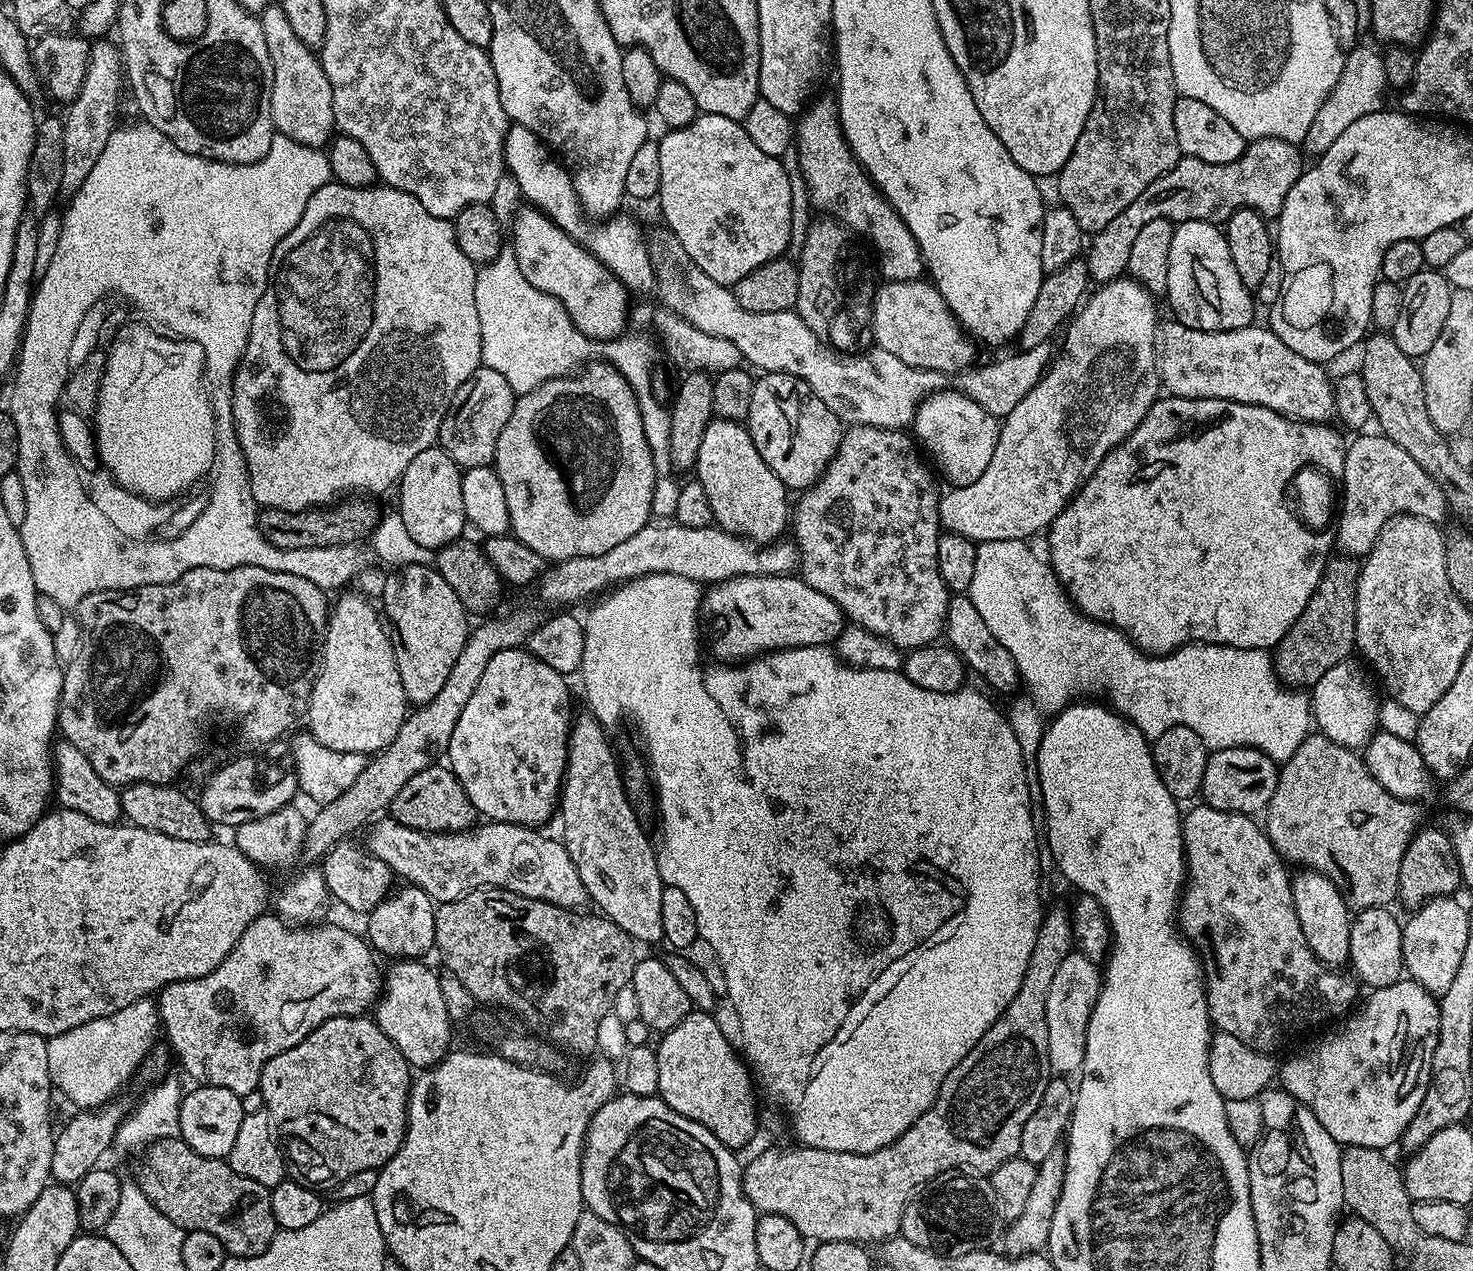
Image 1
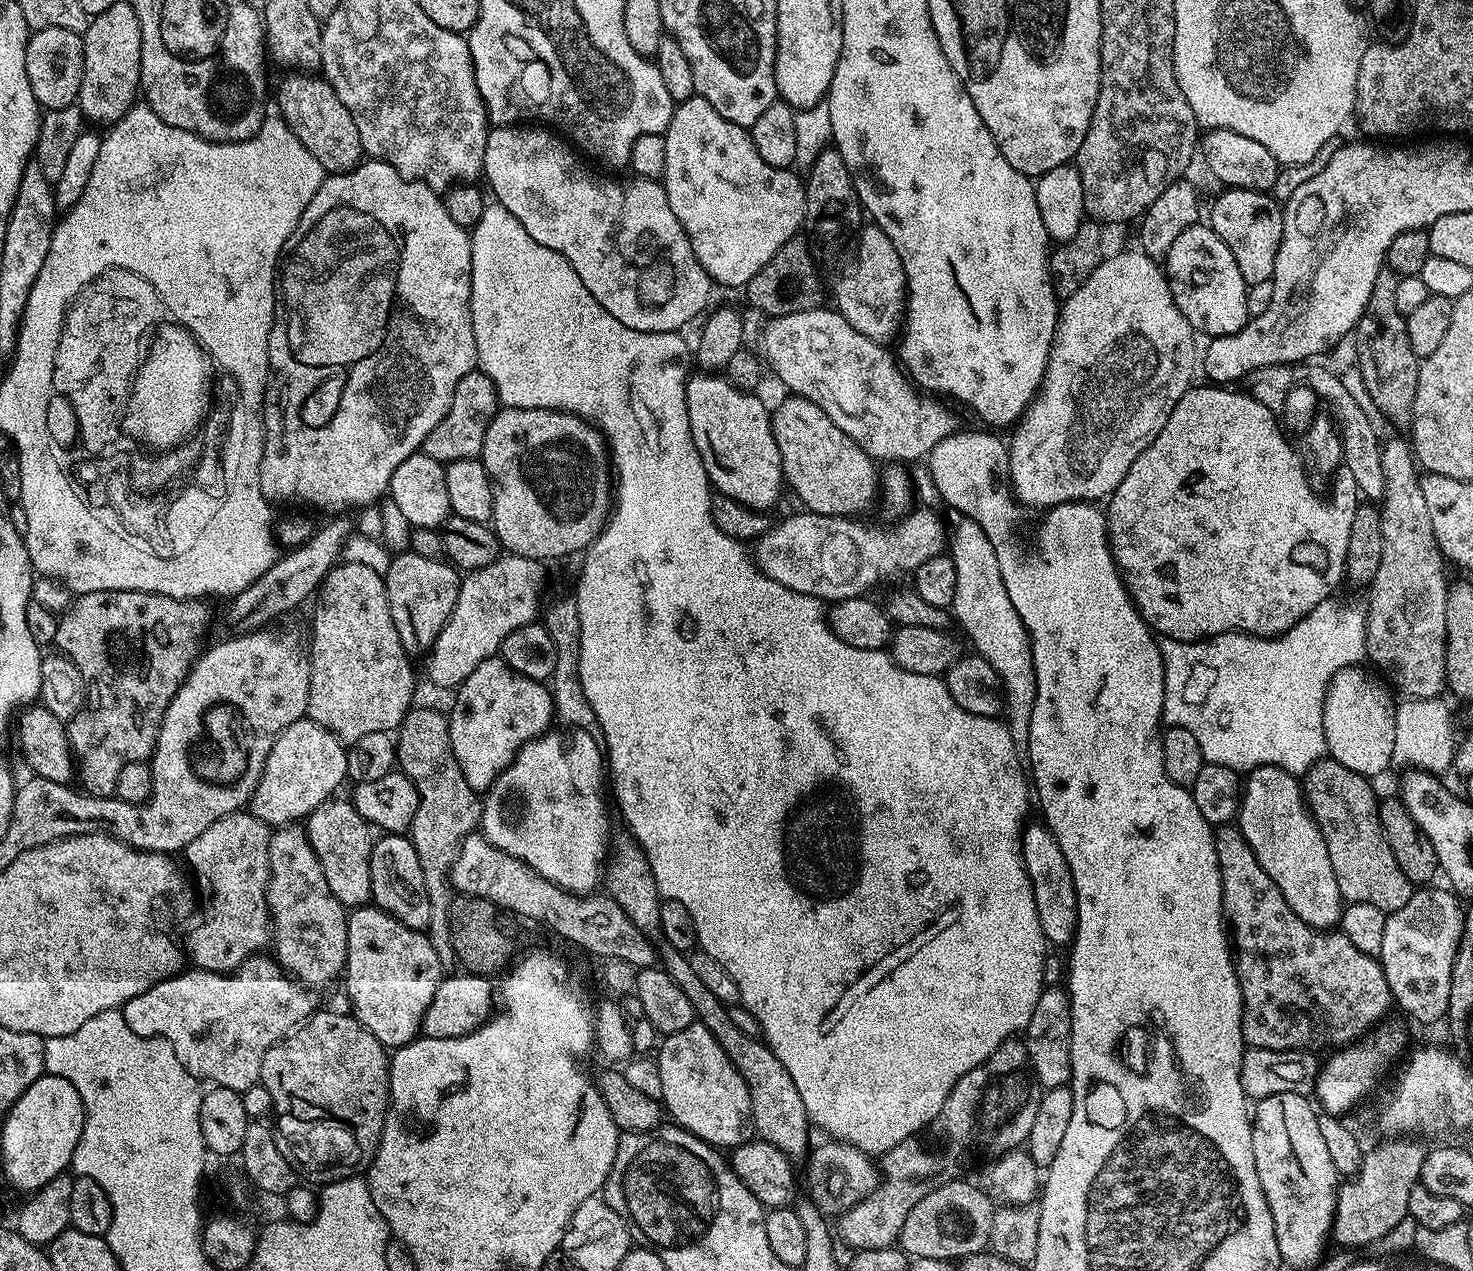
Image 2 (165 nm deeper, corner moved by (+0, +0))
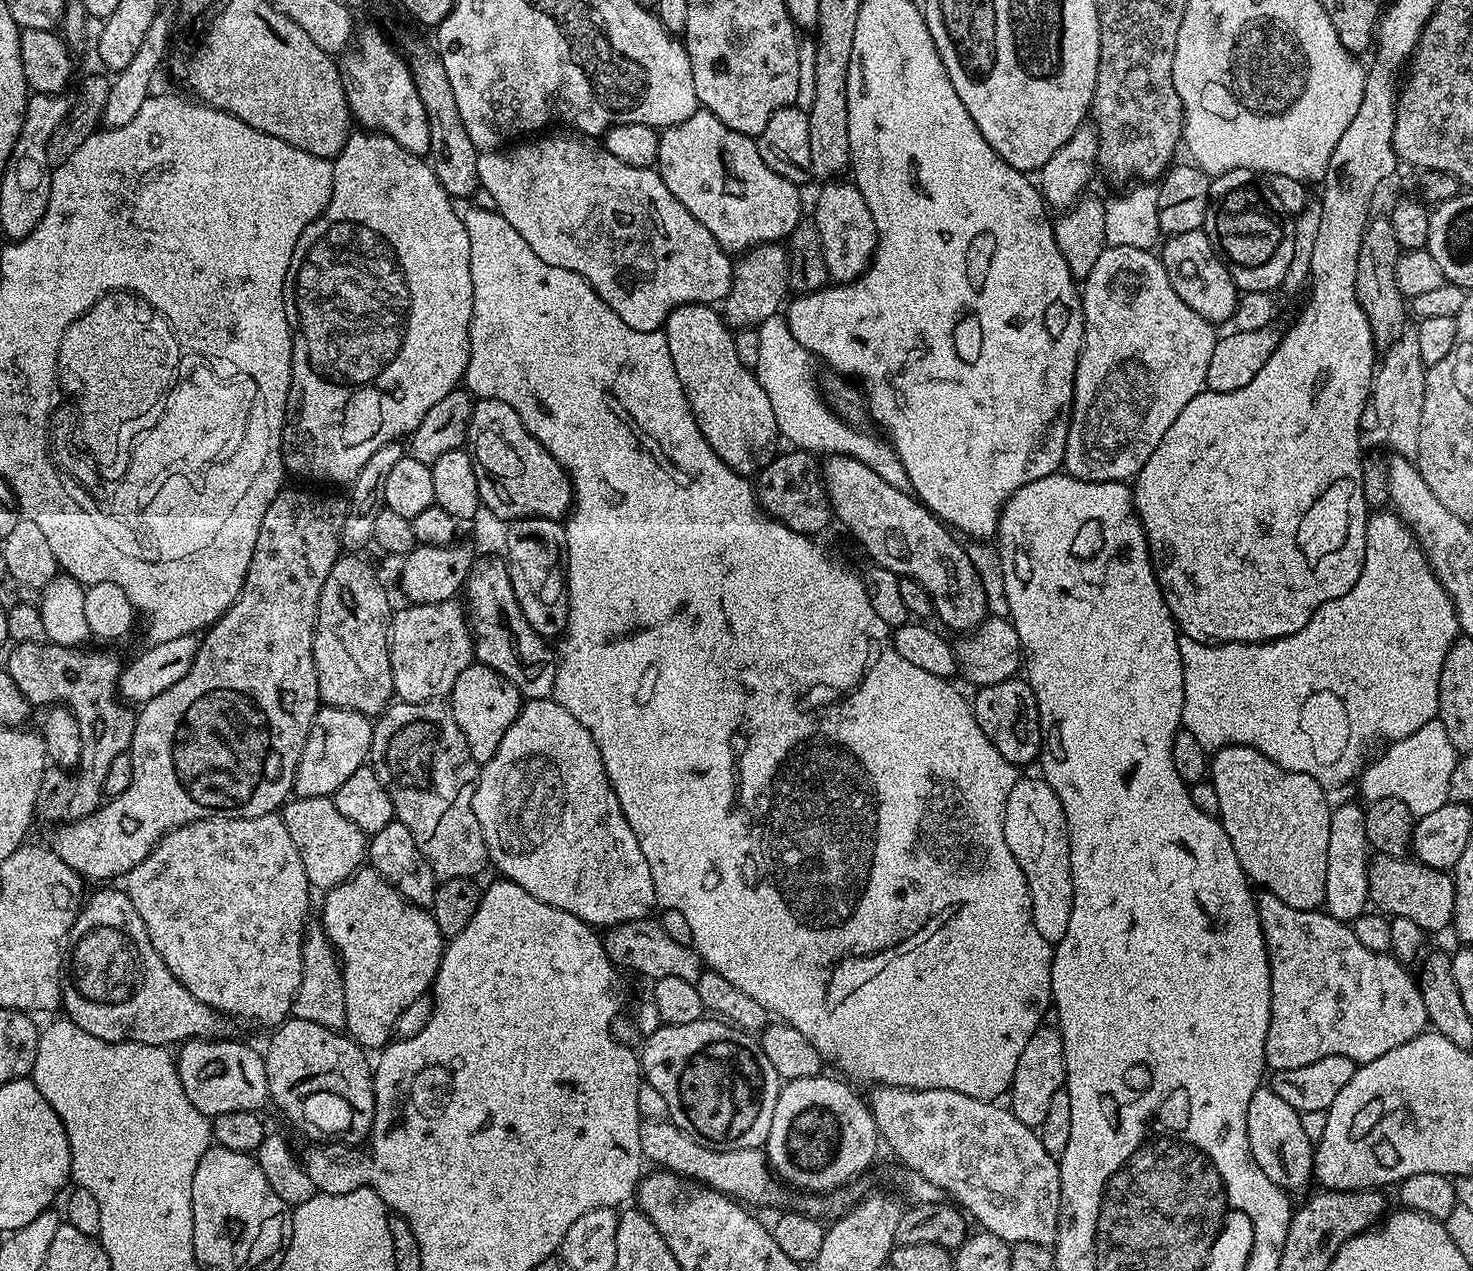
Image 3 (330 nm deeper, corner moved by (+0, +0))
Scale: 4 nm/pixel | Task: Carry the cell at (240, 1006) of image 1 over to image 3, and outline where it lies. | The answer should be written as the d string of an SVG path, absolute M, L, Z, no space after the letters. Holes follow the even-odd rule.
M116 886L97 887L100 889L83 901L77 916L78 928L84 933L77 938L76 949L70 952L72 984L65 983L62 988L62 1008L68 1011L65 1012L67 1019L76 1021L82 1030L102 1038L107 1044L123 1044L125 1040L132 1040L135 1044L179 1046L186 1040L223 1037L230 1024L229 1017L198 1002L198 998L194 998L194 994L190 994L190 990L178 982L166 962L162 962L158 950L154 950L142 918L132 909L127 891L120 889L119 892L112 887Z

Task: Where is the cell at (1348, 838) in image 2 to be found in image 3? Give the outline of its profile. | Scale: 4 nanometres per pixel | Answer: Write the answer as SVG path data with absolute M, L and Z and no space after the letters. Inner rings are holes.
M1376 854L1371 857L1368 866L1368 899L1383 915L1410 919L1430 934L1443 928L1445 931L1451 925L1454 882L1447 871L1428 868L1415 859Z

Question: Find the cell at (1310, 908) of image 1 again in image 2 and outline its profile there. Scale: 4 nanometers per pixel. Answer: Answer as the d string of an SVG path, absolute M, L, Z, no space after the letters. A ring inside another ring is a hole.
M1262 766L1247 773L1242 780L1240 806L1234 820L1250 850L1254 850L1258 866L1282 890L1286 906L1311 928L1335 929L1346 901L1340 894L1334 866L1330 866L1330 850L1326 850L1322 830L1318 830L1316 819L1304 801L1301 781L1278 766Z

